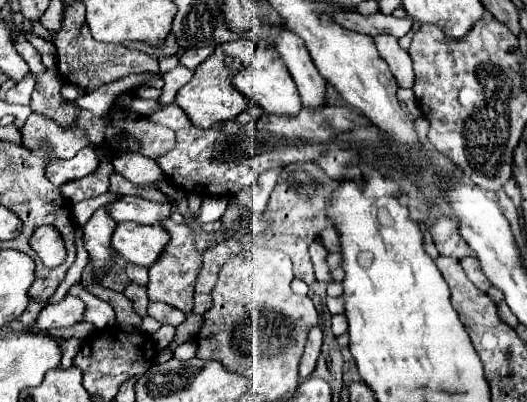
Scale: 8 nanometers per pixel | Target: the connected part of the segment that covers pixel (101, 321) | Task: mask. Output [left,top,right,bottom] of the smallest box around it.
[69,283,115,329]

